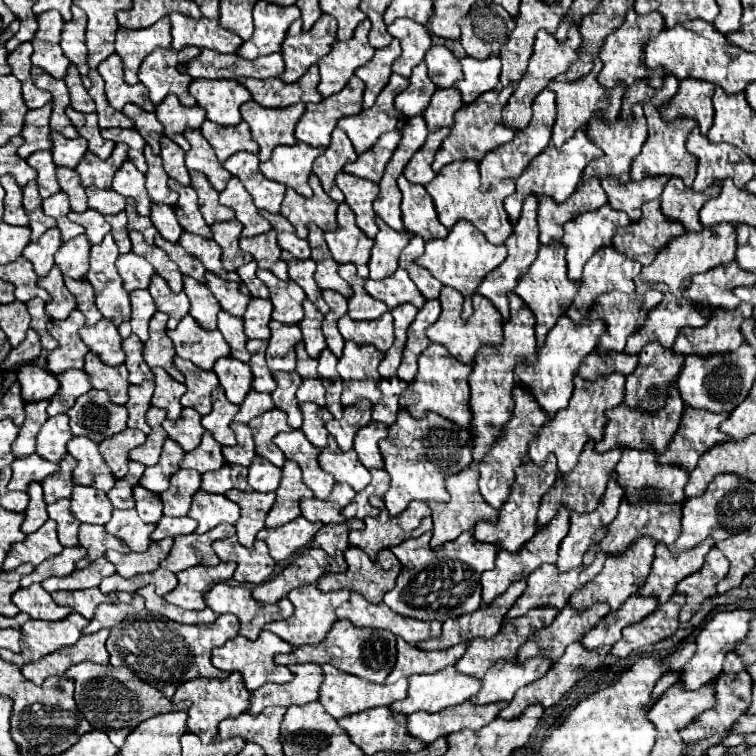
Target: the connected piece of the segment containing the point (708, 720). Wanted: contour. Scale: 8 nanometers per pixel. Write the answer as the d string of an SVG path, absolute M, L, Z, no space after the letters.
M730 651L726 655L726 661L724 661L724 669L722 673L718 675L716 679L716 705L712 707L712 711L706 711L706 715L700 715L696 717L684 731L682 731L682 739L688 739L688 737L702 737L702 735L722 735L726 737L740 715L744 715L750 707L750 695L752 695L752 677L748 675L746 671L746 665L744 665L744 659Z

